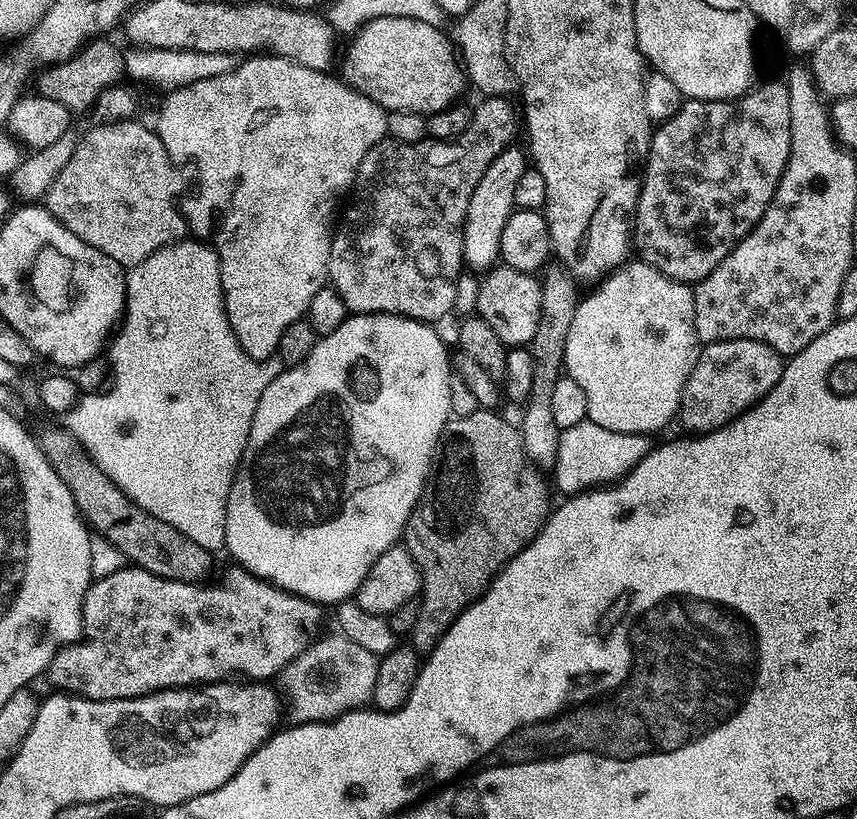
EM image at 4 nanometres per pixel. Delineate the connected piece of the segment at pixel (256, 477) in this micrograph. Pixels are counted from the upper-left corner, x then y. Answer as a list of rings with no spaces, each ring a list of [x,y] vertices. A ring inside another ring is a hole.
[[[365,312],[363,314],[349,315],[348,319],[342,322],[342,326],[338,326],[338,330],[334,330],[334,334],[326,334],[319,337],[314,350],[310,350],[310,354],[306,354],[306,358],[302,362],[285,367],[276,375],[274,382],[270,382],[270,386],[266,386],[266,390],[262,390],[262,398],[258,398],[258,410],[254,410],[254,422],[250,426],[250,434],[246,438],[246,450],[240,459],[240,467],[237,468],[236,477],[233,478],[230,486],[230,498],[226,502],[224,548],[226,552],[229,552],[240,563],[239,567],[243,571],[251,572],[252,575],[260,580],[267,580],[275,588],[281,588],[283,592],[290,592],[293,596],[301,596],[307,600],[313,600],[321,606],[327,606],[327,604],[336,606],[341,601],[355,597],[356,592],[360,588],[360,583],[366,578],[366,574],[370,574],[374,562],[378,562],[378,558],[382,558],[382,554],[386,554],[386,550],[397,547],[398,541],[403,537],[404,528],[408,525],[408,519],[412,517],[412,512],[416,509],[416,504],[420,500],[424,483],[428,480],[428,472],[432,468],[432,457],[436,454],[436,446],[439,444],[440,436],[444,432],[444,426],[452,416],[452,411],[450,410],[450,382],[454,378],[454,373],[450,363],[450,352],[449,349],[444,349],[444,344],[440,341],[439,334],[432,328],[435,327],[423,320],[411,320],[405,316],[395,316],[385,312]]]

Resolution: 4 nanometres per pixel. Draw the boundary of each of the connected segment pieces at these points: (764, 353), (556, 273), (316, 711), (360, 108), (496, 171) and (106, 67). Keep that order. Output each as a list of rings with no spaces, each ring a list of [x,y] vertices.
[[[723,340],[713,344],[705,344],[700,348],[700,357],[696,359],[694,370],[690,370],[690,378],[686,378],[686,386],[682,390],[679,423],[684,423],[689,433],[703,434],[713,432],[726,426],[734,418],[738,418],[749,408],[753,408],[767,392],[778,382],[785,361],[780,353],[762,342],[753,340]]]
[[[549,267],[540,280],[542,310],[538,318],[538,330],[534,330],[534,338],[531,344],[527,345],[528,353],[534,358],[534,382],[530,386],[530,394],[522,408],[524,417],[518,420],[520,436],[524,440],[524,452],[541,470],[555,469],[558,458],[558,442],[562,430],[554,422],[550,405],[552,405],[554,382],[558,382],[558,378],[565,371],[564,355],[566,338],[570,334],[570,322],[574,322],[576,306],[582,299],[581,293],[576,293],[578,286],[572,277],[564,271],[563,267],[555,267]]]
[[[341,634],[323,636],[302,650],[302,654],[290,661],[278,677],[279,683],[284,683],[286,716],[292,719],[289,721],[293,725],[337,720],[342,714],[363,709],[374,694],[374,682],[380,665],[378,656]]]
[[[252,54],[241,59],[226,74],[218,74],[214,78],[199,80],[169,91],[165,95],[168,97],[165,98],[164,105],[160,108],[160,117],[157,118],[156,124],[154,123],[154,131],[160,137],[162,146],[166,146],[169,156],[189,156],[196,163],[196,188],[200,193],[190,197],[185,204],[183,201],[184,222],[187,231],[195,239],[207,242],[220,255],[224,309],[242,350],[246,350],[246,354],[250,354],[250,358],[255,360],[267,360],[276,356],[278,338],[282,338],[282,330],[286,330],[290,322],[301,319],[307,313],[310,298],[314,298],[314,294],[318,294],[318,290],[322,290],[329,283],[328,263],[332,245],[330,233],[334,228],[332,211],[336,208],[336,196],[343,197],[351,189],[362,158],[366,158],[368,151],[388,136],[388,112],[374,103],[371,96],[364,96],[351,84],[340,80],[335,80],[328,72],[299,67],[285,56]]]
[[[516,147],[505,148],[498,158],[494,158],[494,162],[490,162],[486,174],[482,174],[482,182],[478,182],[478,186],[474,186],[474,194],[470,194],[470,206],[464,219],[464,263],[469,269],[488,270],[500,260],[502,230],[516,208],[514,185],[526,167],[525,149]]]
[[[97,38],[84,45],[75,56],[66,62],[46,68],[39,73],[39,95],[54,98],[54,102],[62,102],[69,112],[79,114],[93,107],[107,88],[115,88],[125,79],[124,52],[116,49],[108,38]]]

